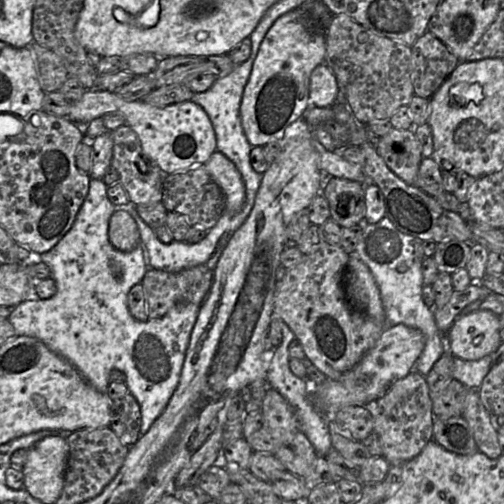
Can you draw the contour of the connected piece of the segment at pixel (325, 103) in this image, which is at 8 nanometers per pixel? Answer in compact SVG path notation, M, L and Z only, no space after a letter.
M326 64L318 65L309 79L310 107L332 107L338 97L339 87L335 75Z

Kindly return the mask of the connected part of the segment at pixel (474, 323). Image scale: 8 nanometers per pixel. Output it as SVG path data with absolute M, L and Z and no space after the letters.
M489 310L459 316L446 335L448 351L463 360L493 354L501 343L499 316Z

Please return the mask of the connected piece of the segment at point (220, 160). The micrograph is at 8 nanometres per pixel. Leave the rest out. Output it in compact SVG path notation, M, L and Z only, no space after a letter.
M215 151L204 167L223 193L225 211L238 212L244 204L246 191L235 164L221 152Z

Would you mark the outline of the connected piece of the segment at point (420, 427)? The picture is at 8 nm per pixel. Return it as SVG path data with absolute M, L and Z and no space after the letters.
M416 370L394 382L381 398L365 405L373 416L374 432L381 441L390 465L404 464L417 457L433 440L434 413L426 377Z

